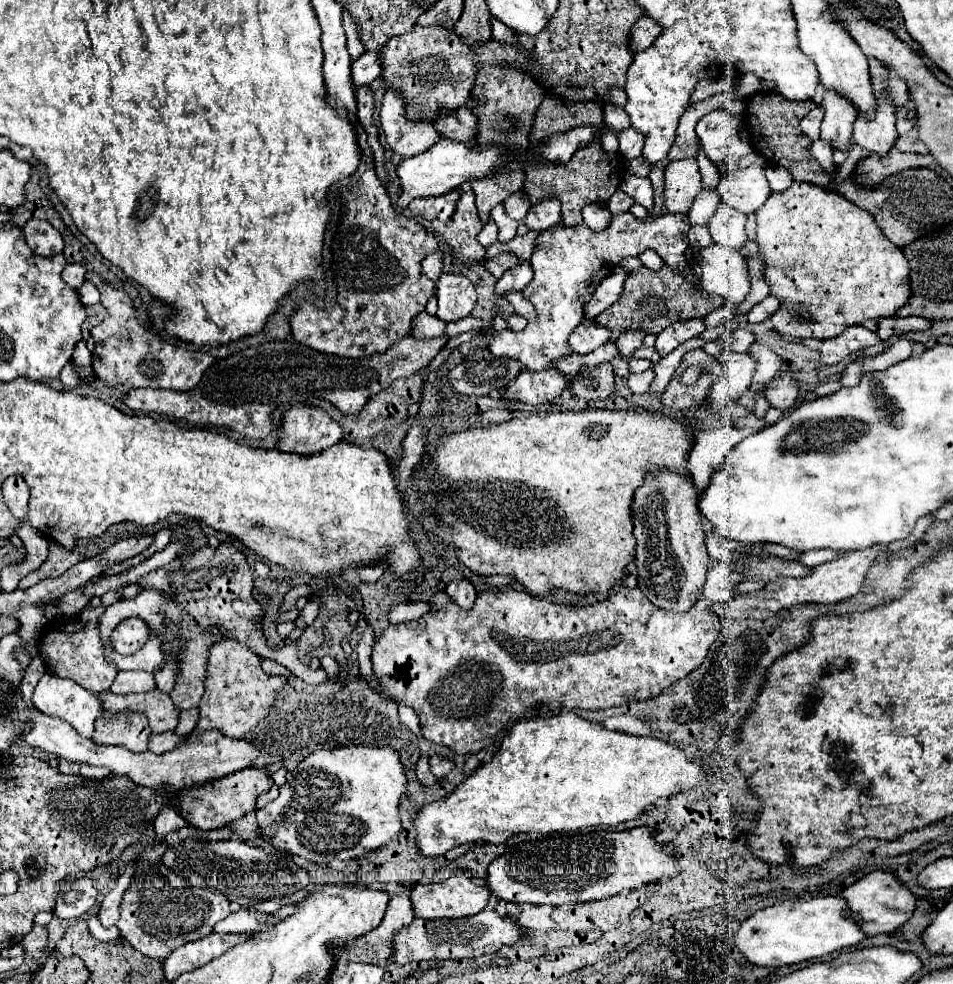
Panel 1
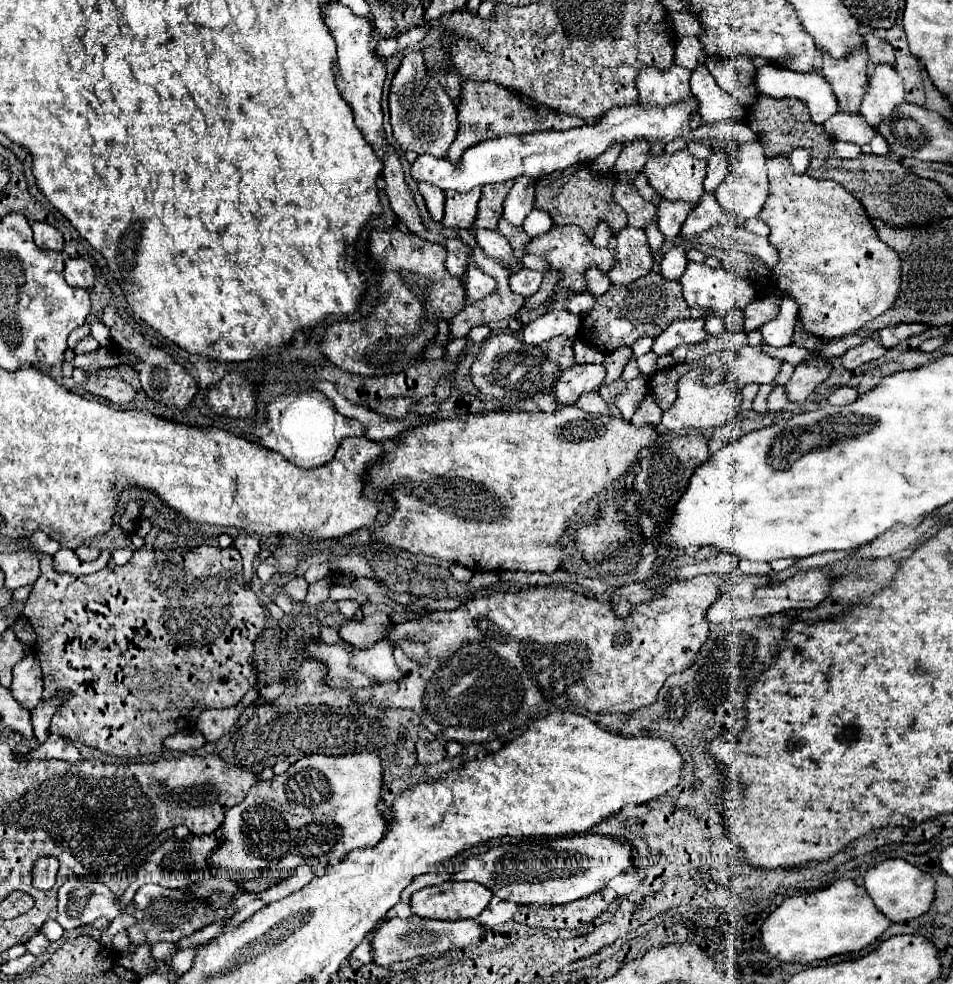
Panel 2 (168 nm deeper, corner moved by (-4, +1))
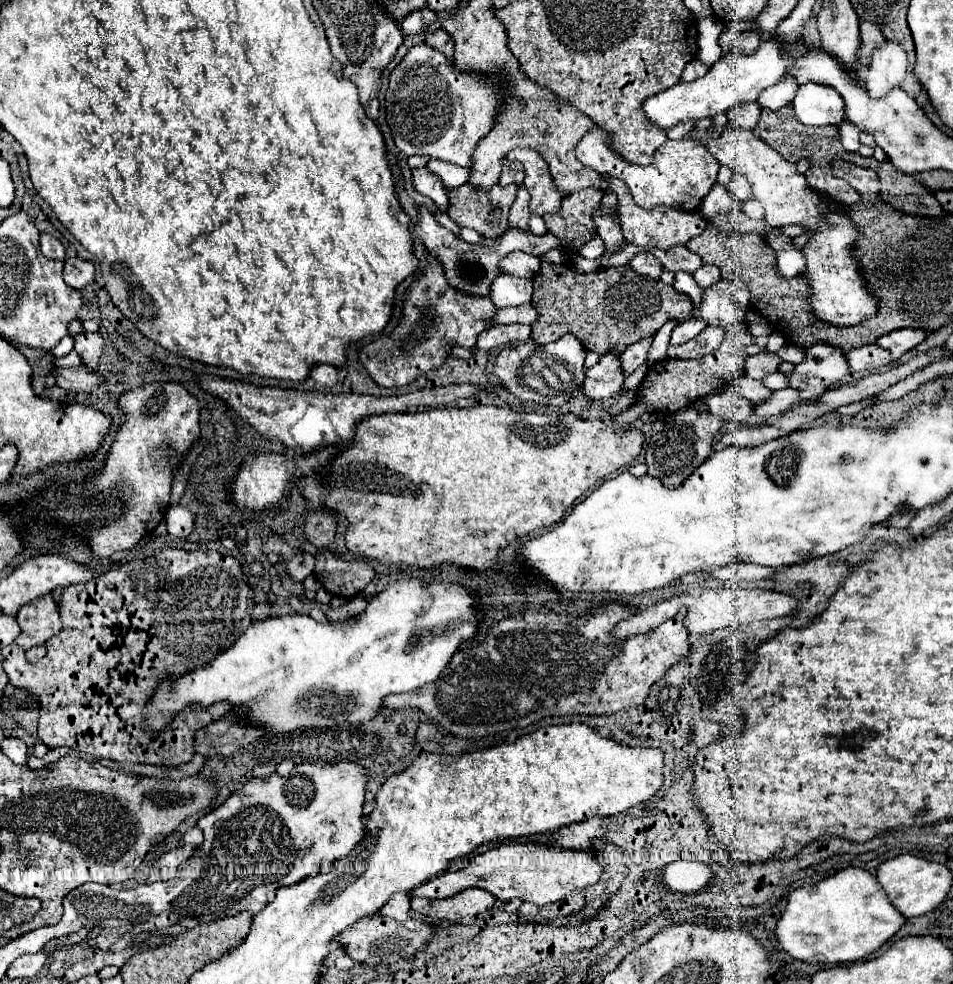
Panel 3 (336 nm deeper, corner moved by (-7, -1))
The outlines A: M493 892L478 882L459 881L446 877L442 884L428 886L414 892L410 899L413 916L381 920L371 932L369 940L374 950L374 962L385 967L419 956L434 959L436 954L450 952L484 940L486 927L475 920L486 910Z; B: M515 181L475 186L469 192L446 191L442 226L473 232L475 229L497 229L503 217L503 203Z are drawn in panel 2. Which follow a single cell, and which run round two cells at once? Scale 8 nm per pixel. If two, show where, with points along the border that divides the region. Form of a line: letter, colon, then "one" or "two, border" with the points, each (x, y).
A: two, border (413, 915), (446, 920), (474, 919)
B: two, border (482, 187), (481, 195), (477, 202), (477, 214), (472, 224), (474, 229)

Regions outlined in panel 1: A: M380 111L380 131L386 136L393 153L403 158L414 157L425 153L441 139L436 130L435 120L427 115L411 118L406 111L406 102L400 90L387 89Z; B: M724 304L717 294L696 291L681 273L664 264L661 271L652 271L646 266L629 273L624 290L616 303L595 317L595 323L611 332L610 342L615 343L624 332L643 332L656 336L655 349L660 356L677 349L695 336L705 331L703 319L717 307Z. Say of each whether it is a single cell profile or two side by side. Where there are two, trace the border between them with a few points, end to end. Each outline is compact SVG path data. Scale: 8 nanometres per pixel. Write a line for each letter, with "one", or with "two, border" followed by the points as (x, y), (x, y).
A: one
B: two, border (702, 319), (688, 318), (678, 320), (664, 328), (656, 336)

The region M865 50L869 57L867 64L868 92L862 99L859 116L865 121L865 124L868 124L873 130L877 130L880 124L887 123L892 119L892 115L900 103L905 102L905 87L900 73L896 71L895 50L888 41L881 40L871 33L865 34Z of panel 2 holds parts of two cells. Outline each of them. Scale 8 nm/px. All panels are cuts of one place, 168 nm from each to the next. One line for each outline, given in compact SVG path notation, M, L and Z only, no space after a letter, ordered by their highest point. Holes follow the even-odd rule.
M871 33L865 34L865 50L869 57L867 75L872 75L878 64L896 67L895 50L888 41L881 40Z
M878 64L872 75L869 75L868 92L862 99L859 116L877 130L880 124L887 123L901 102L905 102L905 87L896 67Z

